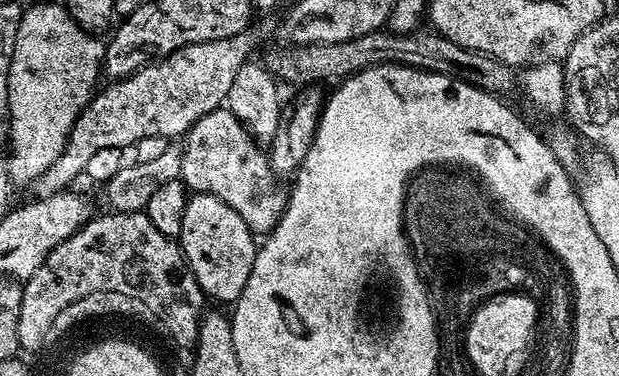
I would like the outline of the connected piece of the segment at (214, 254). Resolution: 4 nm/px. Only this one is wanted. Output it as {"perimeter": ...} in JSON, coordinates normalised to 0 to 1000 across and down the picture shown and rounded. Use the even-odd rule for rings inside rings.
{"perimeter":[[[328,511],[309,519],[302,529],[297,559],[297,601],[291,630],[291,657],[296,681],[300,684],[300,707],[310,718],[317,750],[341,801],[360,798],[367,814],[384,801],[394,761],[401,761],[401,729],[407,729],[407,707],[418,652],[414,646],[412,620],[405,617],[394,590],[394,580],[388,580],[388,569],[381,569],[381,559],[375,559],[375,548],[368,548],[368,537],[355,537],[355,527]]]}

